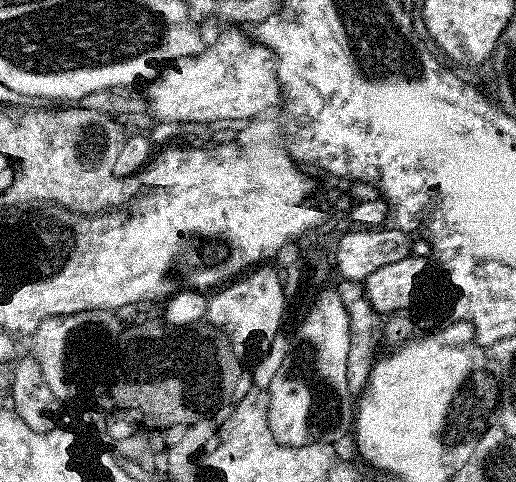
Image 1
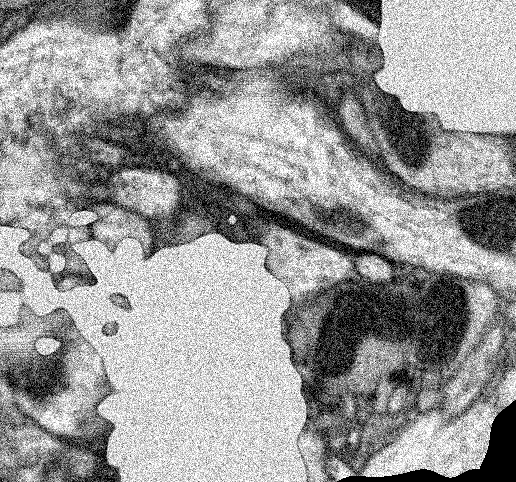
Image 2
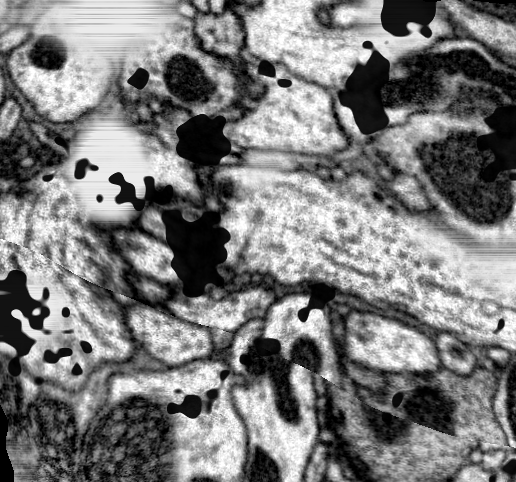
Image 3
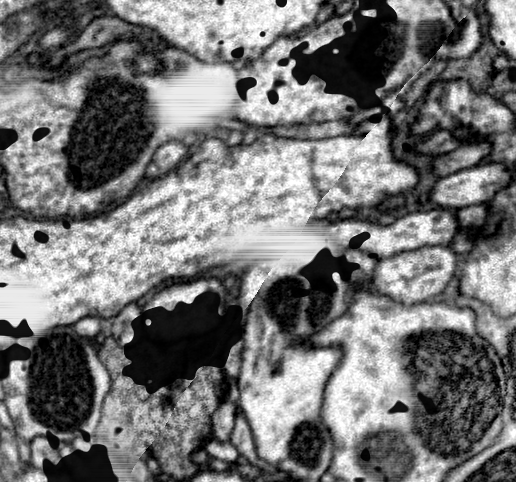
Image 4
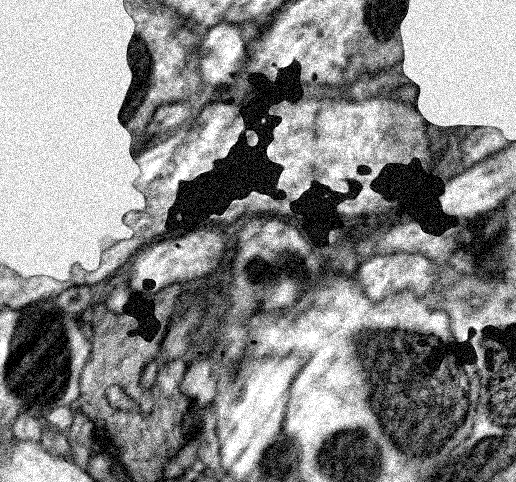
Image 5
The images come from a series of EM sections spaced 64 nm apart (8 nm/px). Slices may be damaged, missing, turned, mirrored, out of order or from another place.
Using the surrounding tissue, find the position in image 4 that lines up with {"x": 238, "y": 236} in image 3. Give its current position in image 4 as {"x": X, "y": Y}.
{"x": 362, "y": 173}

